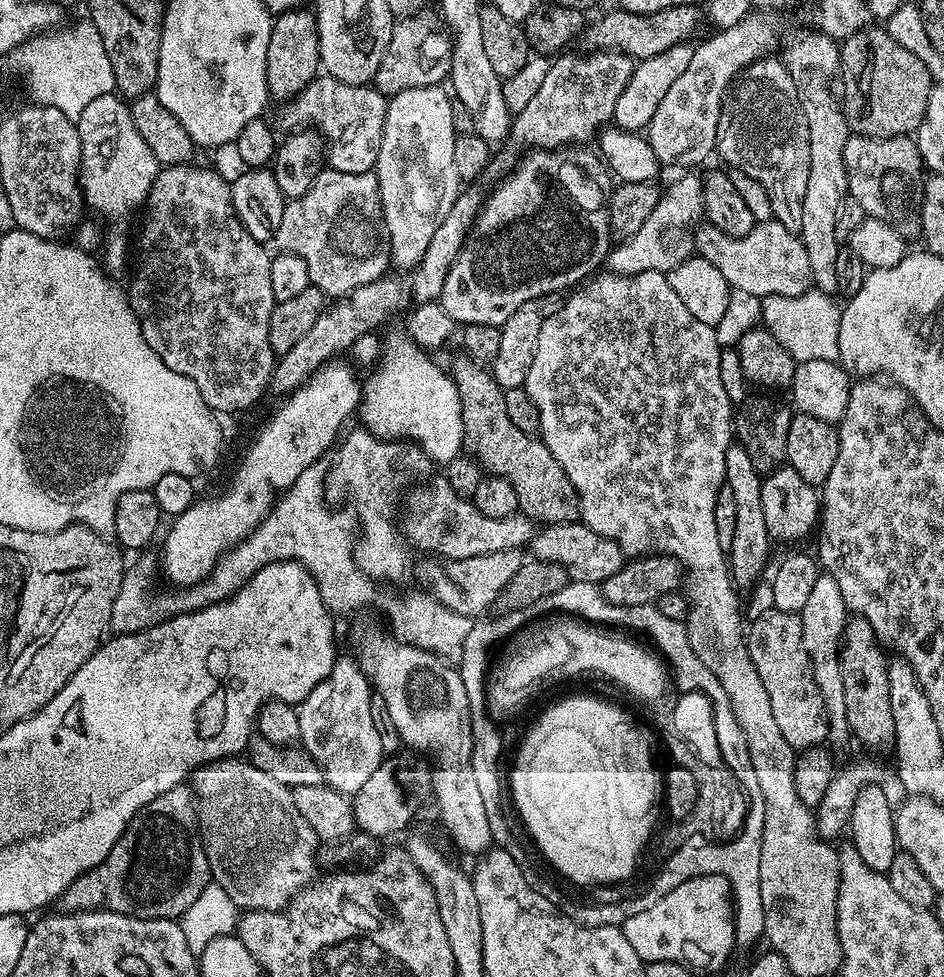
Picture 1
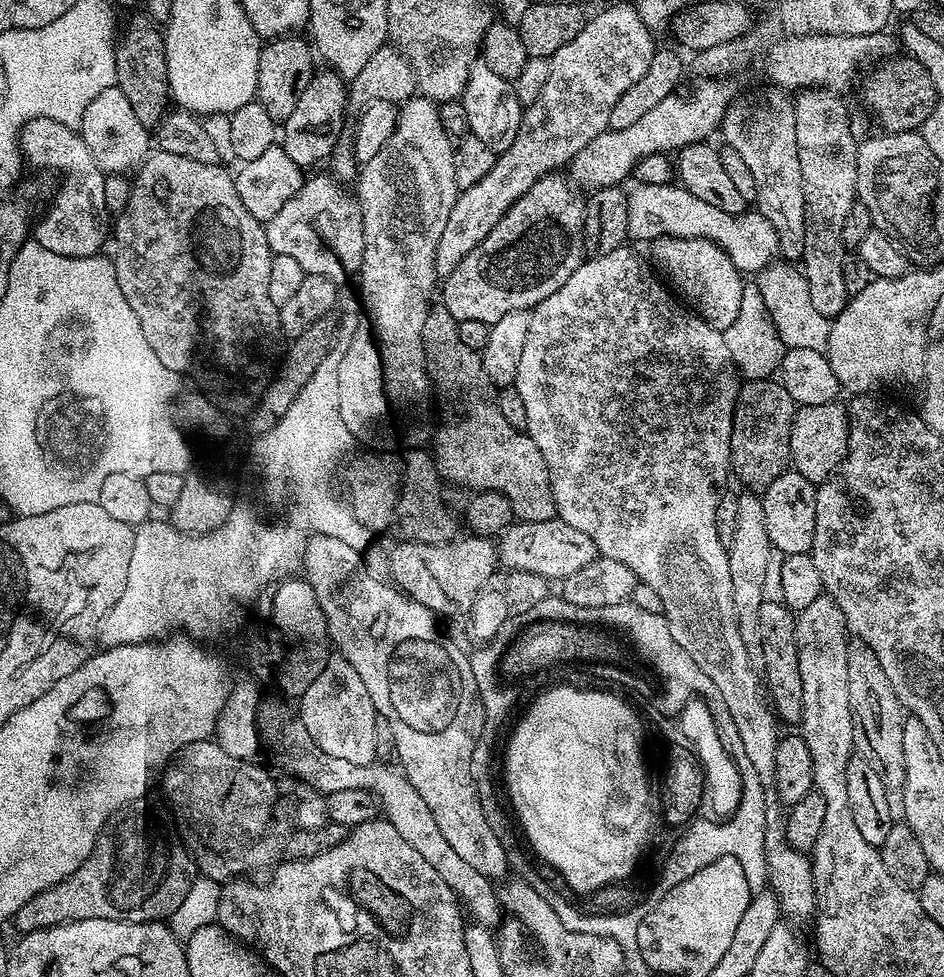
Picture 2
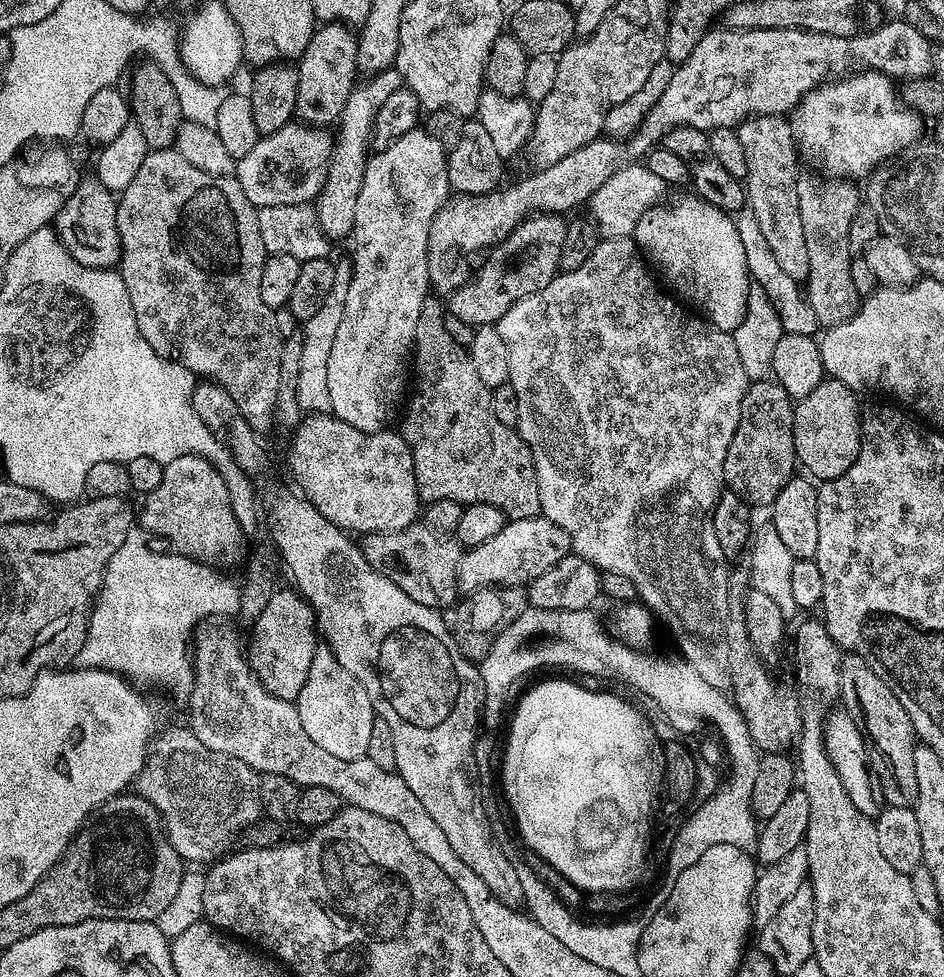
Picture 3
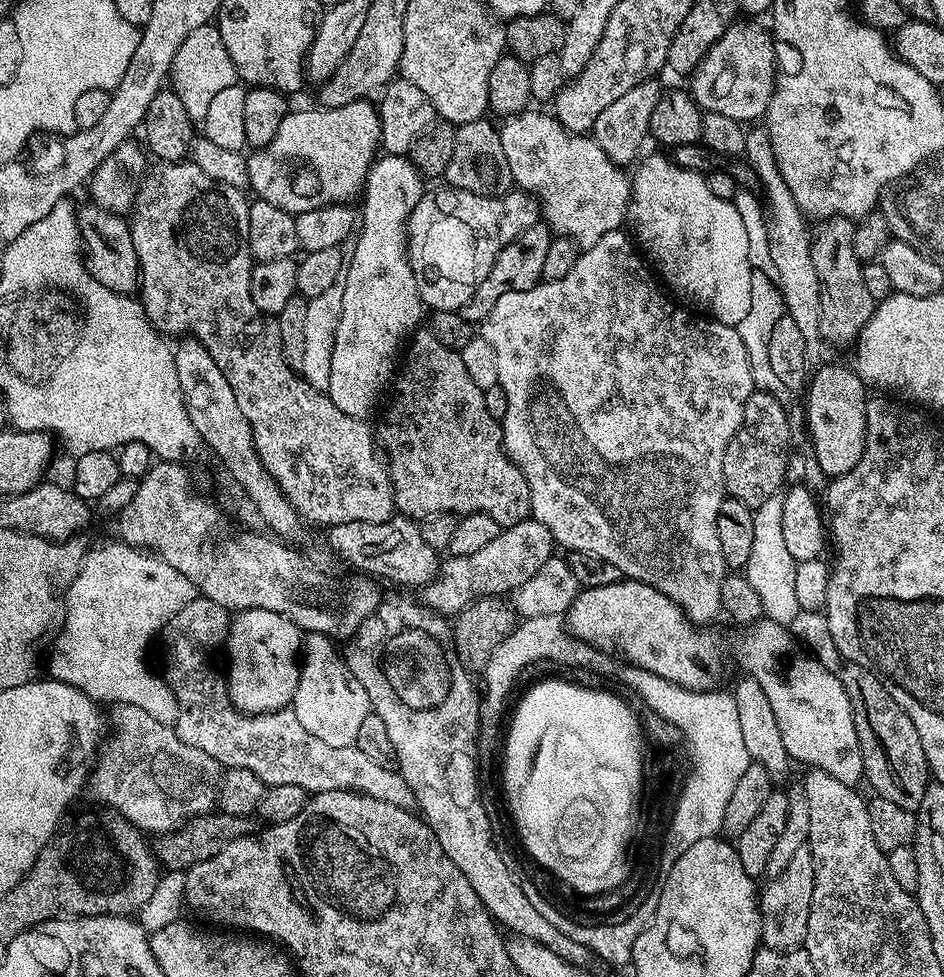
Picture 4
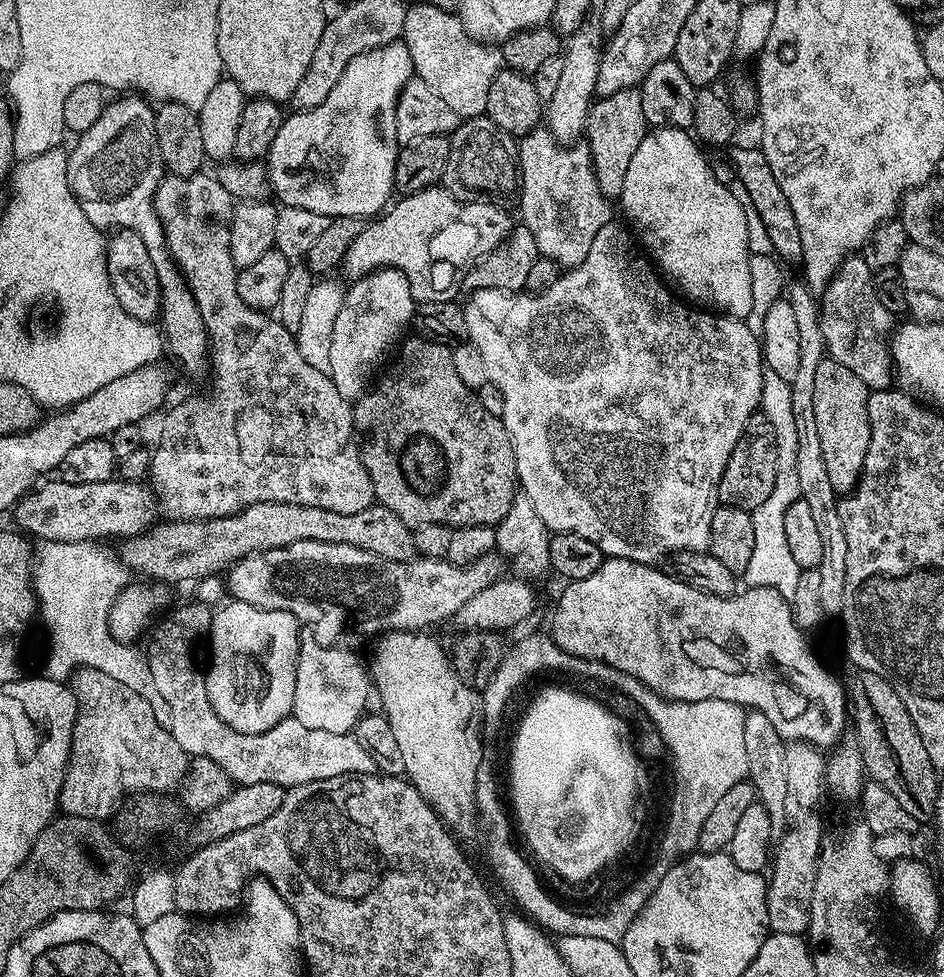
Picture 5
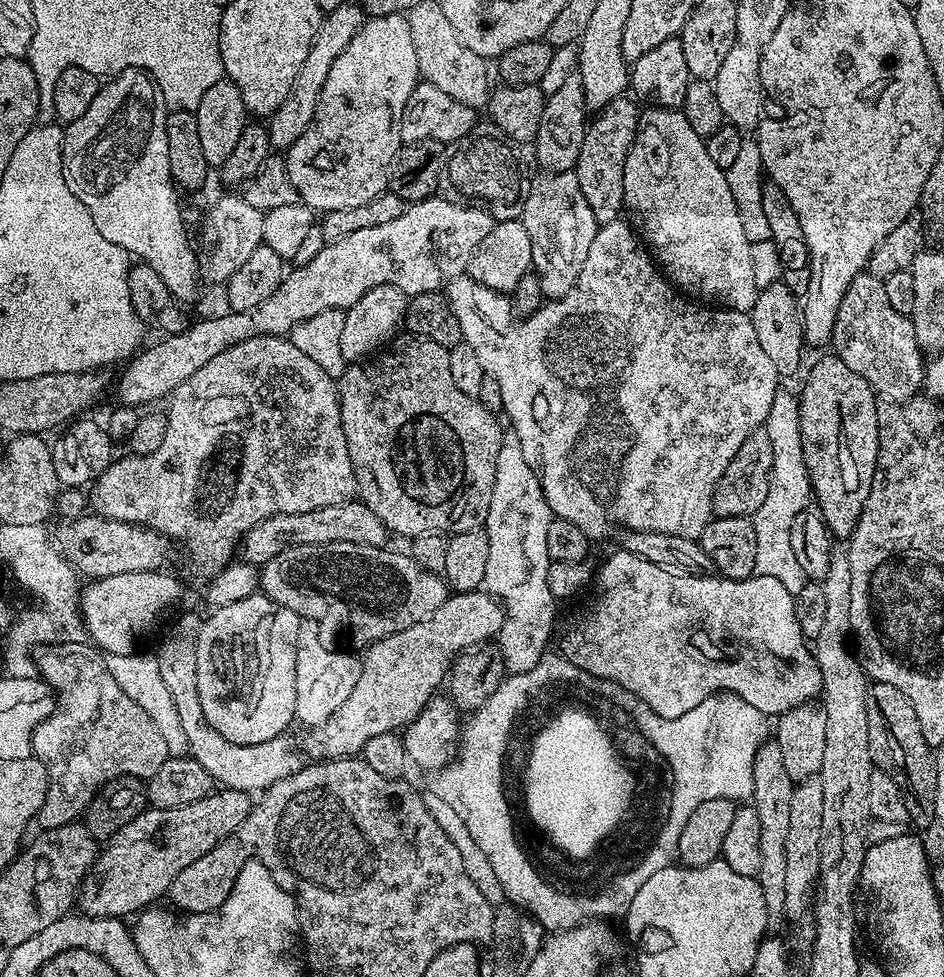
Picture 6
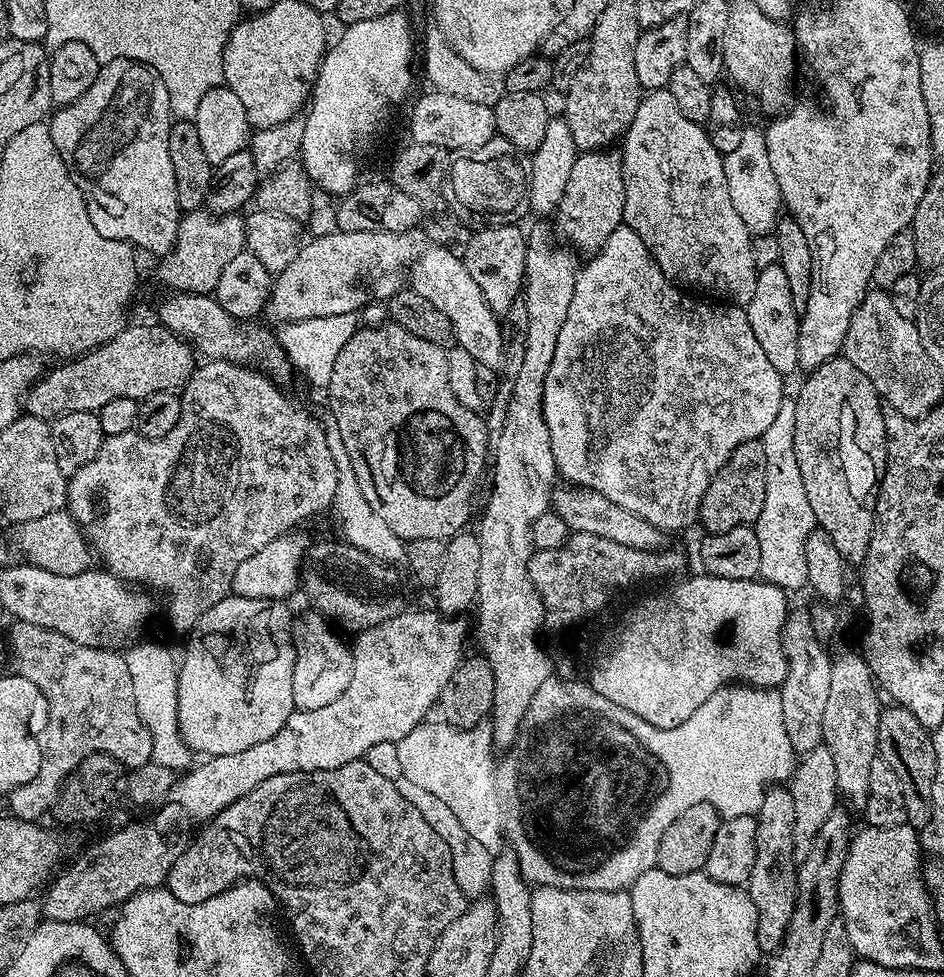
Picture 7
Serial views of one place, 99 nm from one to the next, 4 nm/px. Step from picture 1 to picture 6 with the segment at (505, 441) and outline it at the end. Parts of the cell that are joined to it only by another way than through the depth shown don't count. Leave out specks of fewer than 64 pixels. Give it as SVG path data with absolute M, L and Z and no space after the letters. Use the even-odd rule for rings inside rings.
M400 334L383 350L375 353L363 362L352 362L345 367L338 378L338 395L340 398L340 413L342 414L342 430L346 434L346 450L350 450L350 462L356 475L356 490L359 499L364 501L374 514L388 528L389 533L405 538L411 538L427 532L465 532L475 528L483 529L486 514L490 514L490 497L494 495L494 474L498 466L498 450L506 435L505 429L500 429L501 417L497 413L486 410L479 398L470 394L462 394L454 383L454 374L450 374L450 358L448 349L438 346L438 342L423 340L411 334Z

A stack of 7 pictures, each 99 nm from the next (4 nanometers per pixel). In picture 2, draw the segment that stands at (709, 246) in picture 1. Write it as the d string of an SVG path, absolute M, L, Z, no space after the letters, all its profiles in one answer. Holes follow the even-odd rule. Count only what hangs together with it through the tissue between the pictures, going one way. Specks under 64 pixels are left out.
M637 183L628 198L628 236L633 240L651 242L661 236L681 236L695 240L709 240L719 244L721 250L732 260L732 265L741 274L758 274L773 263L774 253L779 249L778 236L774 228L761 212L745 210L732 215L718 210L718 206L710 206L710 202L702 202L702 198L694 198L688 189L679 183L650 186Z

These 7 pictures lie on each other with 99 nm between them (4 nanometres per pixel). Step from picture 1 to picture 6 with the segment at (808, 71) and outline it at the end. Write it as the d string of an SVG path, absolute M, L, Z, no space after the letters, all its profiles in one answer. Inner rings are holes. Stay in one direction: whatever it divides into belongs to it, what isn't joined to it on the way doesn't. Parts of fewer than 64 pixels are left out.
M867 270L859 272L850 282L846 294L842 294L830 348L838 359L846 362L846 366L850 366L850 370L854 370L854 374L862 374L862 378L866 378L866 382L870 382L870 386L876 391L880 400L904 404L923 389L926 356L920 343L916 341L911 319L898 314L898 310L894 310L894 306L890 306L890 297L886 294L884 282L874 278Z

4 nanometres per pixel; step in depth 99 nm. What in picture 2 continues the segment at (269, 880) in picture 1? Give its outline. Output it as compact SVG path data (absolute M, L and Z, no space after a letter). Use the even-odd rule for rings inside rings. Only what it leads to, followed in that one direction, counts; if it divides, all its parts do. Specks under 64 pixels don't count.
M211 739L199 740L193 744L187 744L185 748L180 749L176 753L171 763L164 769L162 773L162 784L164 780L165 798L163 797L163 799L166 801L171 815L178 821L179 835L182 837L188 851L192 853L192 859L195 860L197 869L211 880L227 882L237 878L244 878L252 874L248 872L254 871L255 868L264 868L268 863L271 865L277 859L275 856L276 852L278 856L278 837L281 835L280 824L276 821L276 802L278 803L277 781L275 779L271 780L268 777L267 771L269 772L269 769L261 766L259 763L239 760L230 754L226 754L226 750L222 750L219 744L213 742Z

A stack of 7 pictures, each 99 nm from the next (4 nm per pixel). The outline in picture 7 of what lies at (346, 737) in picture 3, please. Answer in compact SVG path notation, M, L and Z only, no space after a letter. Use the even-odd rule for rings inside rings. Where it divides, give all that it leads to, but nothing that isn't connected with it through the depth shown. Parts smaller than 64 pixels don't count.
M307 610L292 621L292 644L296 647L294 658L294 709L318 710L350 686L350 674L354 674L352 650L340 641L341 633L325 617L315 610Z

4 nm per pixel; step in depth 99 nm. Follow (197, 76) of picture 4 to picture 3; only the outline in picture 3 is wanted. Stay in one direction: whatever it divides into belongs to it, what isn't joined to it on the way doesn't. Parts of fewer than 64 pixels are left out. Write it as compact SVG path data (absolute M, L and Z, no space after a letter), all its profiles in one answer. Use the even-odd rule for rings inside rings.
M124 13L124 19L133 27L129 33L132 39L132 47L137 54L146 57L151 63L162 67L162 72L166 74L166 78L173 83L174 90L177 91L178 104L182 109L184 118L188 121L201 123L202 126L207 126L214 129L218 115L220 101L223 99L223 93L217 88L201 83L193 77L186 69L179 58L179 29L170 23L164 22L161 13L153 13L135 15Z

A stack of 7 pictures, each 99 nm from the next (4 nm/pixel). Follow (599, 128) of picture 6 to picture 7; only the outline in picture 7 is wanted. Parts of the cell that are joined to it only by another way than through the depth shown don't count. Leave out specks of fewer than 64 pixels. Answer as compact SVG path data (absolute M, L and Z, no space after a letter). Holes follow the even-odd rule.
M616 150L580 152L577 155L570 170L570 179L566 182L566 194L562 194L562 202L554 213L556 228L561 236L559 239L581 253L599 252L606 238L610 238L610 234L614 234L614 230L624 224L622 156L619 151L612 151Z

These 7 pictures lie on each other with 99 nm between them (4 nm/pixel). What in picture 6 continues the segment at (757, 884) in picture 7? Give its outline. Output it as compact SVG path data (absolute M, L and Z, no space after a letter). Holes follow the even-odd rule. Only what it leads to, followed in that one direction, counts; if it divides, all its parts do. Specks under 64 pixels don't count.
M775 742L761 744L754 758L752 794L750 806L758 814L760 823L762 862L758 865L756 880L762 886L762 898L766 898L769 921L783 921L786 900L786 838L790 835L790 798L794 798L794 782L782 759L782 750Z

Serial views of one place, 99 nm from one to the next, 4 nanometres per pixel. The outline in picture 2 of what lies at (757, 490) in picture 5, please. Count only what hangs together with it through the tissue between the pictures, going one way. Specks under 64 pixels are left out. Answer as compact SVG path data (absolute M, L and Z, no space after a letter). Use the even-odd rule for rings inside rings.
M779 379L744 380L741 383L730 434L730 472L735 479L737 476L744 483L743 487L747 491L763 494L770 482L778 478L778 474L789 471L792 462L790 430L797 407L794 398L786 394Z

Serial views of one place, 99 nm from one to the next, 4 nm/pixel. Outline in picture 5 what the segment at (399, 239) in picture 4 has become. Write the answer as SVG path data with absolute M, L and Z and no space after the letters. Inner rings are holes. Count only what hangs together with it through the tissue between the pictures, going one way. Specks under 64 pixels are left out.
M379 268L351 287L344 293L342 310L338 310L338 318L334 318L334 334L330 334L330 375L334 386L338 386L338 394L342 394L344 400L355 402L369 391L388 351L390 356L409 331L418 302L412 296L406 274L393 268Z

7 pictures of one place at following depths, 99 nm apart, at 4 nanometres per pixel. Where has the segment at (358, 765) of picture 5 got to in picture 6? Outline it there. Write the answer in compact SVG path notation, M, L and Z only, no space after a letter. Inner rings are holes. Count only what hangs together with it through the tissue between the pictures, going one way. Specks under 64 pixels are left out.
M188 612L185 616L178 617L165 630L164 637L160 640L160 645L154 649L154 655L158 662L158 671L162 674L162 682L166 682L166 690L170 690L170 698L174 698L174 706L178 706L178 718L181 719L182 730L186 733L190 756L205 767L208 775L212 776L213 781L220 788L233 788L249 794L256 794L282 778L290 778L290 774L294 774L300 768L303 768L306 764L305 753L303 751L300 753L296 749L295 742L291 740L291 735L288 734L270 738L270 742L235 744L226 738L222 738L222 734L218 734L218 730L211 728L206 722L206 718L202 714L202 702L198 702L198 654L196 653L196 647L198 646L201 623L201 617L198 618L194 613Z

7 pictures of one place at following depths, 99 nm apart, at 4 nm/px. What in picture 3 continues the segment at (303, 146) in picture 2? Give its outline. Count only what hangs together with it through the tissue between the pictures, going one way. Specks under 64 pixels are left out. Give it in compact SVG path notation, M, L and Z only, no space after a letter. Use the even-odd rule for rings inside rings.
M326 22L313 32L306 50L298 58L298 100L295 117L311 127L327 127L339 119L358 78L357 37L339 22Z

